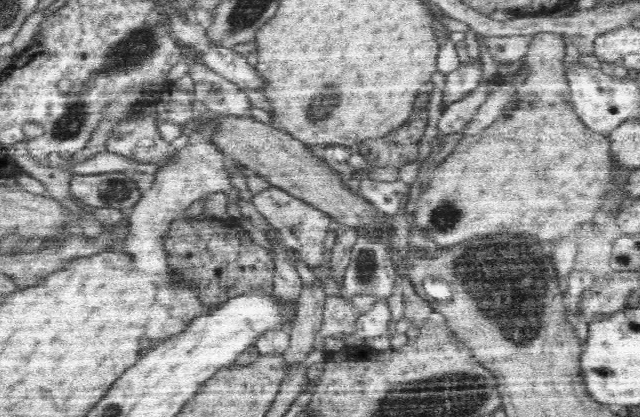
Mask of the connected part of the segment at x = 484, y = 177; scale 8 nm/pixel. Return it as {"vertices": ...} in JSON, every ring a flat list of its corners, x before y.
{"vertices":[[535,34,521,62,529,66,529,73,504,113,478,135,462,138,445,161,431,170,432,177,426,191,415,193,414,226,427,231,439,248,494,233,522,233,542,241,552,241,568,235,584,221,591,223,603,207,602,203,606,204,606,199,616,193,618,169,610,155,610,139,608,135,592,133,574,113,573,105,568,101,571,96,568,95,564,57,566,44,562,35]]}

